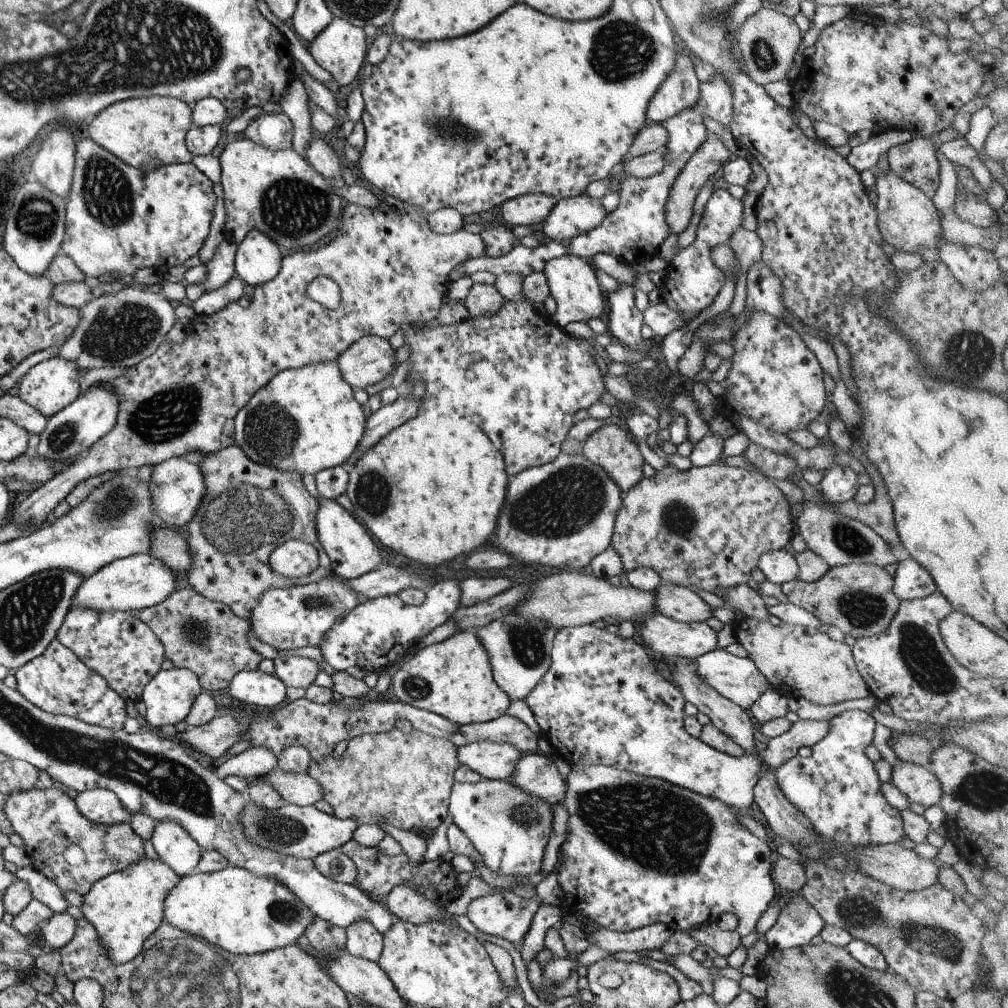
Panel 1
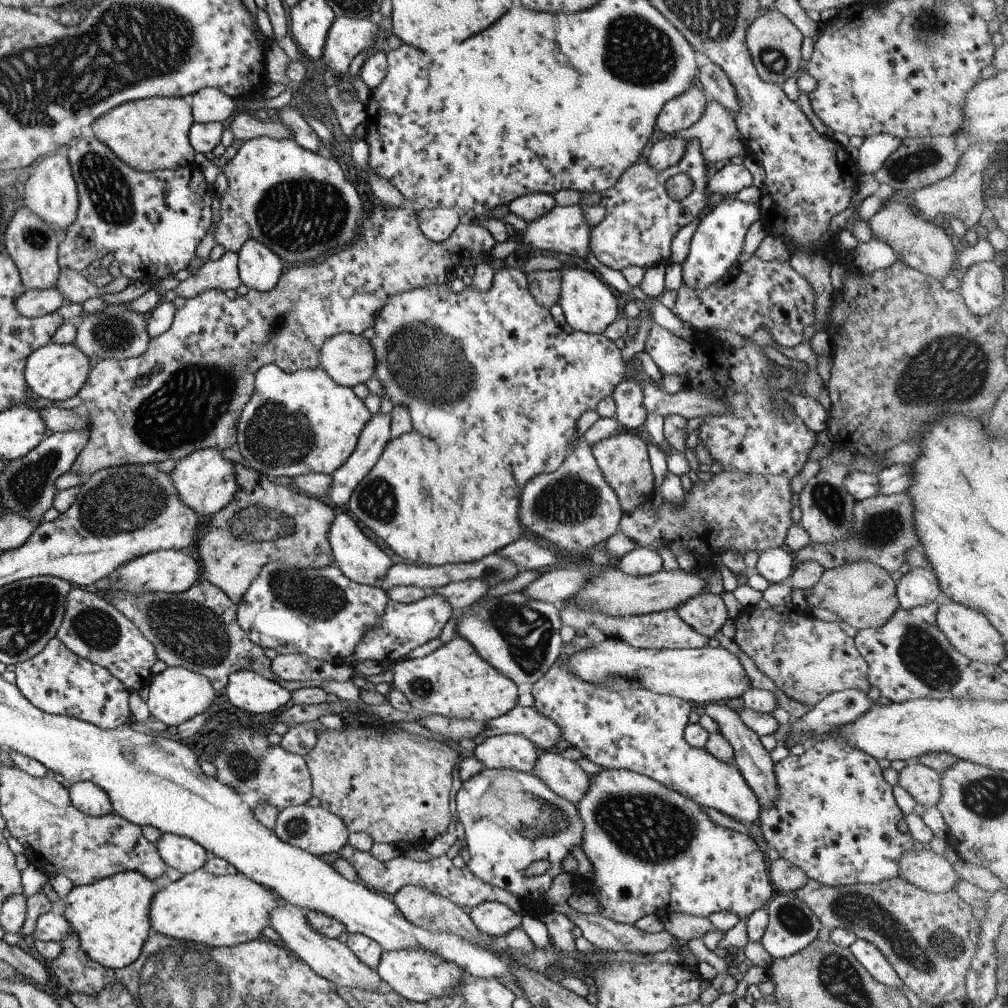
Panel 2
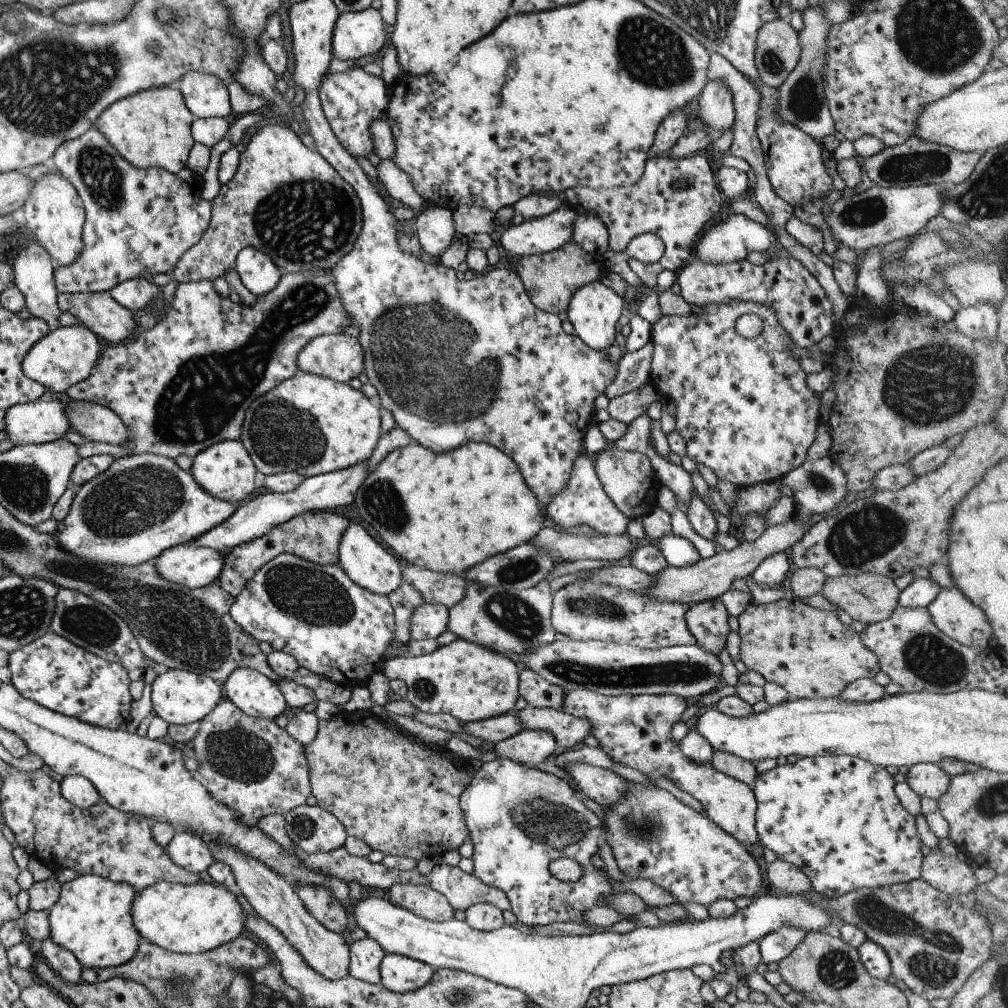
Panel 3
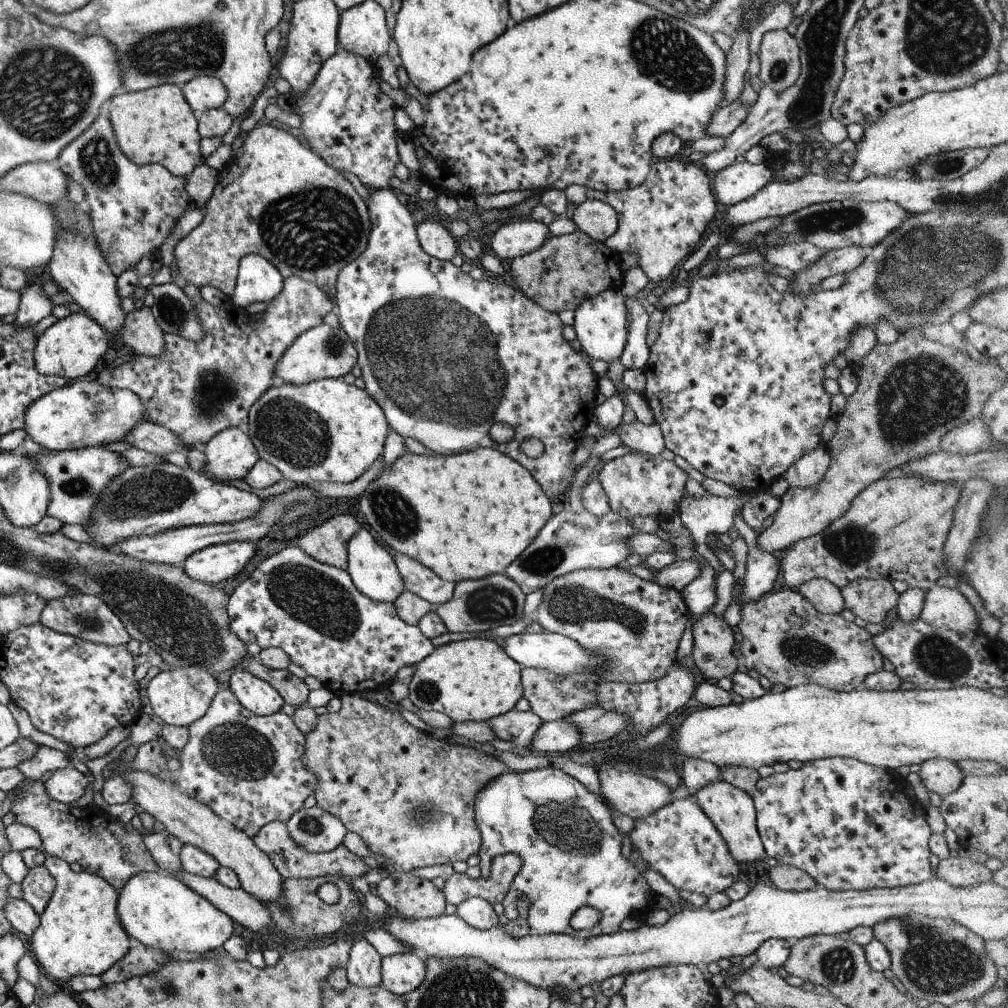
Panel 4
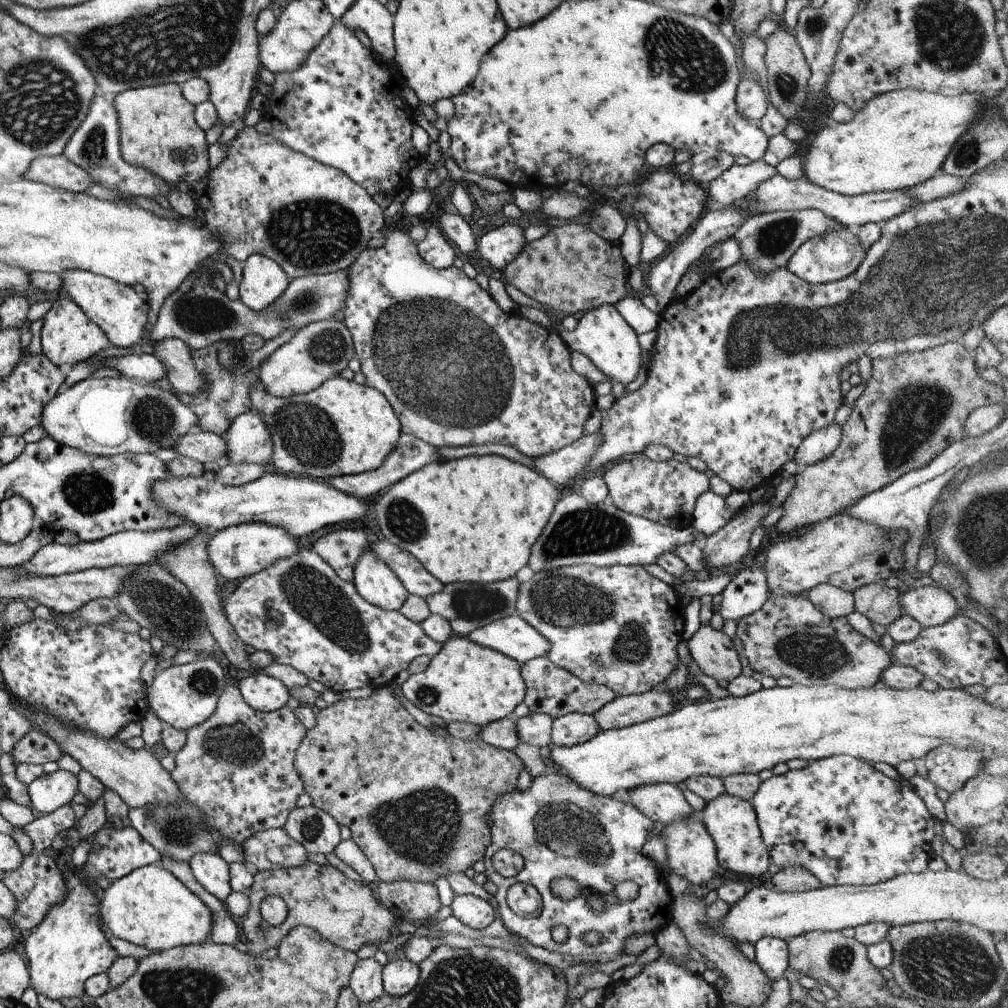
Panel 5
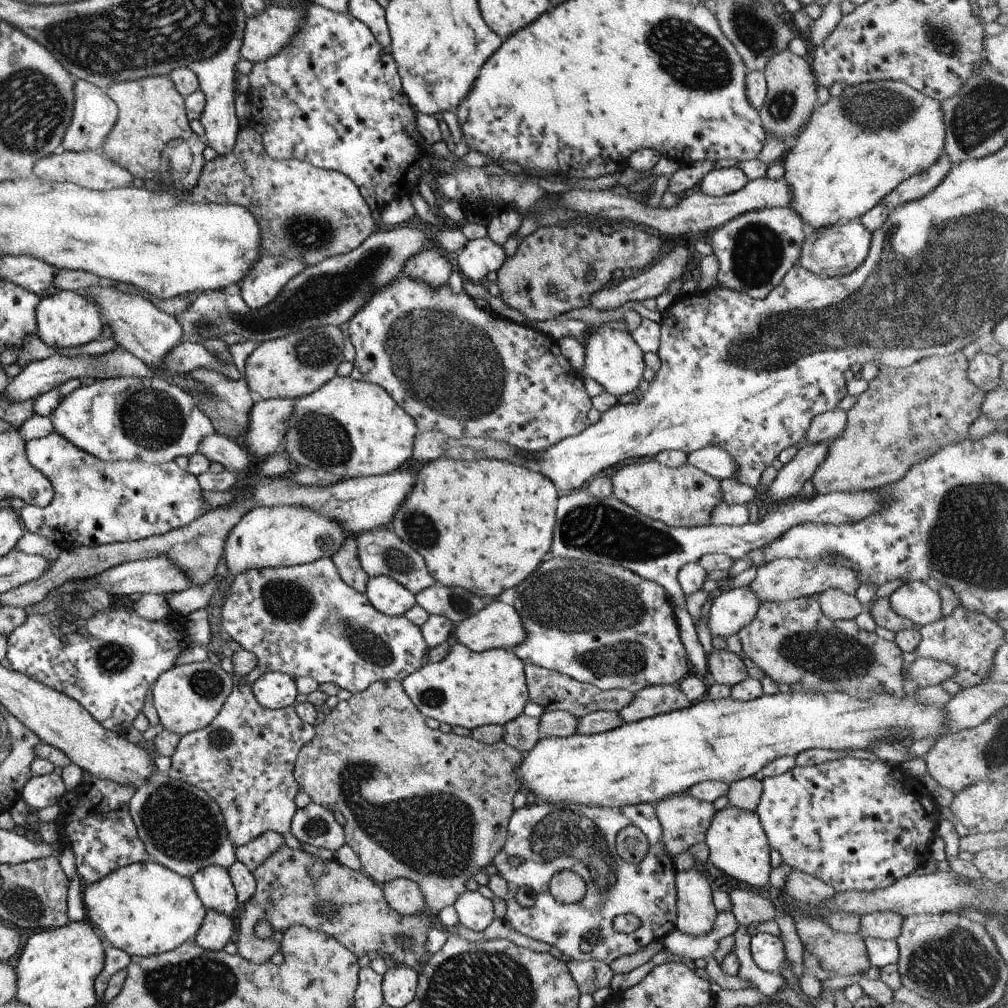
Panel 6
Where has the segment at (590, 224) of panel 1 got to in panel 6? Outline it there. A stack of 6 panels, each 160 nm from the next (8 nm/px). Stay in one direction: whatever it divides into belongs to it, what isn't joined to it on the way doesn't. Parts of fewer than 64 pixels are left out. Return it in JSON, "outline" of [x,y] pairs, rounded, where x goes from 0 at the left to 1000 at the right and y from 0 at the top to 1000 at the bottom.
{"outline":[[[483,233],[463,239],[453,250],[453,270],[460,278],[468,279],[470,282],[473,278],[480,280],[483,270],[493,270],[502,256],[502,250],[495,241],[489,240]]]}

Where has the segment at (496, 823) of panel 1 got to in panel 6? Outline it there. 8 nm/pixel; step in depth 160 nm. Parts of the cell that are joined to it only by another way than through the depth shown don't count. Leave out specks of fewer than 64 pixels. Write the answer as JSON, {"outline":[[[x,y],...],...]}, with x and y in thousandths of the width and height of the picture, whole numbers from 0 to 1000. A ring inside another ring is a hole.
{"outline":[[[533,795],[511,803],[505,811],[502,824],[501,835],[489,850],[487,857],[502,875],[502,902],[499,913],[511,925],[549,938],[564,951],[571,953],[586,951],[602,957],[618,946],[628,946],[631,942],[642,938],[644,935],[657,932],[670,922],[669,871],[671,865],[667,852],[659,846],[657,821],[646,797],[602,802],[562,796]],[[505,850],[515,851],[515,857],[507,858],[504,855]],[[558,863],[570,865],[580,875],[581,884],[573,896],[559,897],[545,887],[546,869]],[[516,879],[524,879],[531,884],[532,893],[529,900],[522,902],[511,895],[510,889]],[[622,906],[632,909],[635,915],[634,921],[623,928],[612,927],[608,923],[606,914],[610,909]],[[584,924],[592,924],[595,927],[595,933],[588,938],[581,935],[581,927]]]}

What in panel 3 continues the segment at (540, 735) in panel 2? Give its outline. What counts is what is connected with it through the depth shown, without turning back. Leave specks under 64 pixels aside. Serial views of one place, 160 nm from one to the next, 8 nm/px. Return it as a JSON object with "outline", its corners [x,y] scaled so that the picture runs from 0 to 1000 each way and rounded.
{"outline":[[[521,699],[510,709],[518,723],[544,726],[555,742],[570,740],[584,726],[583,716],[580,713],[561,708],[555,703]]]}

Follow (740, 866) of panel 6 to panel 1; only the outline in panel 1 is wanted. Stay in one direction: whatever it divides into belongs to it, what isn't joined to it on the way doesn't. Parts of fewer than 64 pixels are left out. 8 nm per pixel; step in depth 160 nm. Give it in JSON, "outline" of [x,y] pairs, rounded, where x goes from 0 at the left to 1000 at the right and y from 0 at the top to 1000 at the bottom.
{"outline":[[[586,618],[581,620],[574,620],[569,622],[556,623],[548,633],[548,644],[546,645],[546,658],[541,666],[541,669],[537,671],[535,677],[531,678],[531,681],[527,684],[527,687],[520,692],[521,698],[524,700],[527,708],[536,722],[536,730],[541,731],[541,734],[545,736],[545,740],[549,742],[551,750],[555,750],[563,755],[567,759],[600,759],[603,761],[610,761],[615,765],[624,765],[631,769],[640,769],[643,771],[650,771],[664,778],[672,779],[673,781],[690,786],[697,790],[711,791],[711,794],[718,796],[718,799],[726,800],[731,806],[737,806],[739,802],[746,796],[746,784],[749,777],[756,771],[756,768],[761,764],[768,765],[772,760],[775,760],[780,754],[789,750],[791,744],[795,740],[806,741],[819,726],[821,723],[820,715],[801,715],[793,713],[792,716],[787,717],[784,723],[773,730],[767,731],[759,738],[758,742],[748,749],[735,749],[734,751],[728,751],[718,746],[709,744],[704,740],[701,740],[698,736],[695,736],[692,732],[687,731],[680,726],[678,722],[678,698],[680,696],[678,689],[674,687],[674,684],[657,668],[656,665],[652,665],[649,660],[650,654],[647,649],[643,647],[636,637],[633,637],[630,631],[624,633],[618,633],[612,628],[606,628],[601,626],[600,622],[590,623]]]}

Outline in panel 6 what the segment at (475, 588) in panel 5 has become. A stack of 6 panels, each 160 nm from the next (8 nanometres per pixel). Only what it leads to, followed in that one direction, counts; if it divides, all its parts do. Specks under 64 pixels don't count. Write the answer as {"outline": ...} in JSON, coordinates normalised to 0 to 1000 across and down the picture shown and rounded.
{"outline":[[[432,579],[411,589],[413,598],[425,610],[438,610],[449,619],[469,611],[492,593],[473,591],[457,582],[442,582]]]}

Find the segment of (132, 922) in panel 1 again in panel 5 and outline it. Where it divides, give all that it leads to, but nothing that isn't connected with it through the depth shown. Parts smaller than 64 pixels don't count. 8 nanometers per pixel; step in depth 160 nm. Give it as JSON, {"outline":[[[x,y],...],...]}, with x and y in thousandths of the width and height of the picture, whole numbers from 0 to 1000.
{"outline":[[[51,847],[54,848],[62,869],[63,888],[59,895],[49,900],[43,913],[25,931],[23,944],[27,950],[29,979],[37,987],[42,986],[51,992],[59,993],[59,990],[80,988],[83,985],[84,972],[89,968],[104,965],[116,947],[100,923],[97,888],[74,869],[64,848]]]}

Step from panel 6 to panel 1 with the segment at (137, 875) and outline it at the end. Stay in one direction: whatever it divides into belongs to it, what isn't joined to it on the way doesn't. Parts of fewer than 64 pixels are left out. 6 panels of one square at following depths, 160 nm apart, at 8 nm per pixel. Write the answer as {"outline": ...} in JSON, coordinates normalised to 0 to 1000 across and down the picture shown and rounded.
{"outline":[[[226,857],[222,862],[209,867],[196,866],[180,870],[164,890],[161,915],[176,920],[184,927],[200,931],[231,947],[252,947],[295,937],[295,931],[302,927],[312,911],[309,903],[275,872],[255,869],[242,861]]]}

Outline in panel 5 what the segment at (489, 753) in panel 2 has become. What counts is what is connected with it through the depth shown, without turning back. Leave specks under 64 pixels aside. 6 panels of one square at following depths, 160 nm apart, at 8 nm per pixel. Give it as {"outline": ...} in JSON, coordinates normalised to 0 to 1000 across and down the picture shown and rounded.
{"outline":[[[563,707],[548,714],[546,740],[565,741],[590,730],[595,722],[586,709]]]}

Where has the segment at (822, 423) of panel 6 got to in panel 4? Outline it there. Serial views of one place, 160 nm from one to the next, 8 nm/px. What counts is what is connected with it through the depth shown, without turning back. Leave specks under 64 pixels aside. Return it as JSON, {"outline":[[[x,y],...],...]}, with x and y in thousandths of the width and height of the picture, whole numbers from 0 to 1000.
{"outline":[[[813,437],[813,440],[797,453],[792,454],[777,470],[776,474],[783,483],[802,485],[814,478],[817,468],[823,461],[820,442]]]}

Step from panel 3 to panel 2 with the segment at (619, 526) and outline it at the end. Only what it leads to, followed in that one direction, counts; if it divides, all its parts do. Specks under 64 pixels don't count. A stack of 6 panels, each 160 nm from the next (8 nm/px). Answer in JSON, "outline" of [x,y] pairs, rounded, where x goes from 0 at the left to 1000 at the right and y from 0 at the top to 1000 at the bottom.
{"outline":[[[577,434],[575,440],[550,466],[532,470],[517,484],[513,503],[514,517],[533,535],[549,542],[553,549],[577,550],[598,540],[613,526],[617,504],[610,487],[600,478],[585,443]]]}

